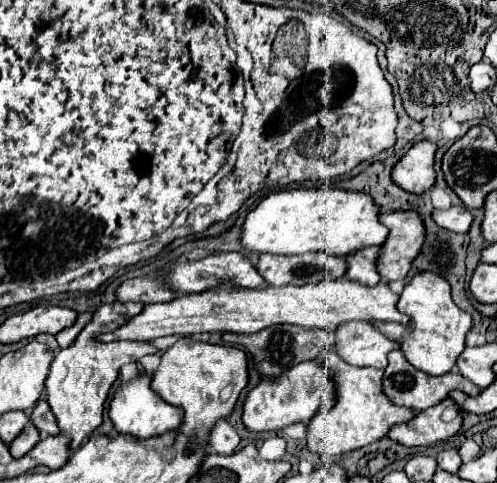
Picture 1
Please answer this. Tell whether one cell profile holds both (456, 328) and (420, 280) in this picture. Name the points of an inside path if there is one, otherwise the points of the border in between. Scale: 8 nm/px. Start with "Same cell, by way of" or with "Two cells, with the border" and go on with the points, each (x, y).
Same cell, by way of (453, 326)

